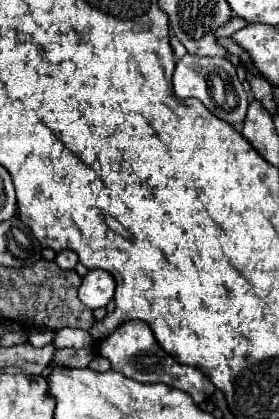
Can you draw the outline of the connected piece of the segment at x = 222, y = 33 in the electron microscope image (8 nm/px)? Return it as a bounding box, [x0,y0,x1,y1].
[216,17,246,37]

